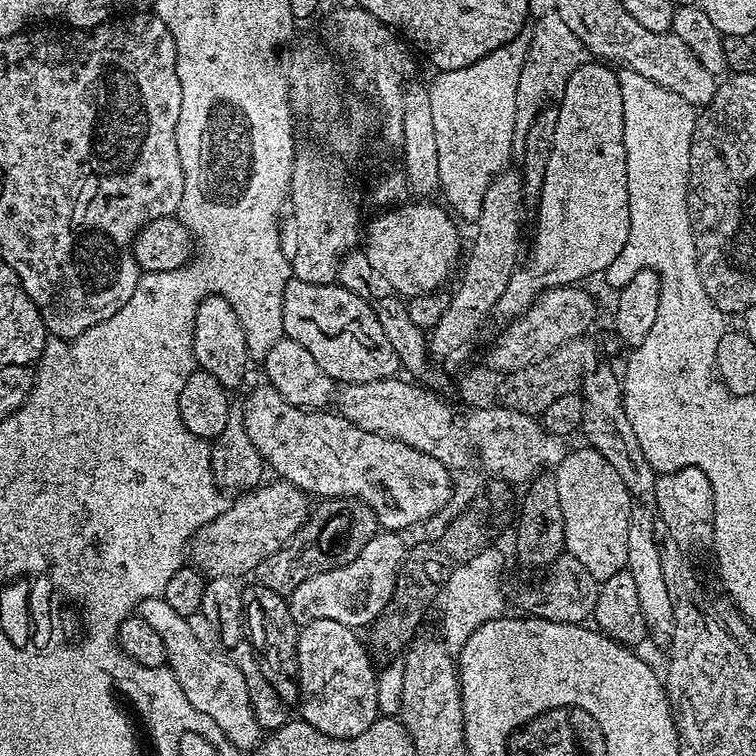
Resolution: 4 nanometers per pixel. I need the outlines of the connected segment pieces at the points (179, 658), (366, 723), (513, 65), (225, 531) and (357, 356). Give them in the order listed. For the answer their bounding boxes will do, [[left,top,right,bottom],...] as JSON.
[[138,596,262,754],[296,620,381,738],[427,31,531,222],[190,482,309,578],[282,279,401,385]]

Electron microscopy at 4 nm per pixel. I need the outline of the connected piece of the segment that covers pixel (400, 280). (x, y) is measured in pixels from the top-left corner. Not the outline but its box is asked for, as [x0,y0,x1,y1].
[362,203,462,298]

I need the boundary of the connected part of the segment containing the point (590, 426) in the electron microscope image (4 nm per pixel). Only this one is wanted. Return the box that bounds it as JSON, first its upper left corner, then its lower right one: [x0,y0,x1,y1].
[580,374,658,509]

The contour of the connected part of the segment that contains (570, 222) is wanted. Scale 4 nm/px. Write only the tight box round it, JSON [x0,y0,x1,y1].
[494,62,628,318]

